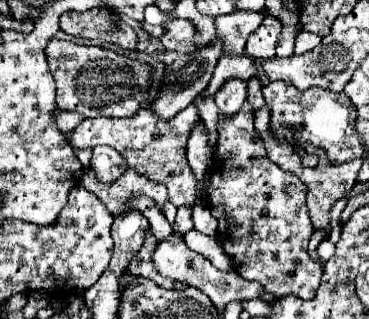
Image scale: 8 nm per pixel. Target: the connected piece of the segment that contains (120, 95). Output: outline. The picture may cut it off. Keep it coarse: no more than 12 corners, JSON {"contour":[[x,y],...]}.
{"contour":[[50,39],[62,111],[130,117],[150,67],[104,47]]}

